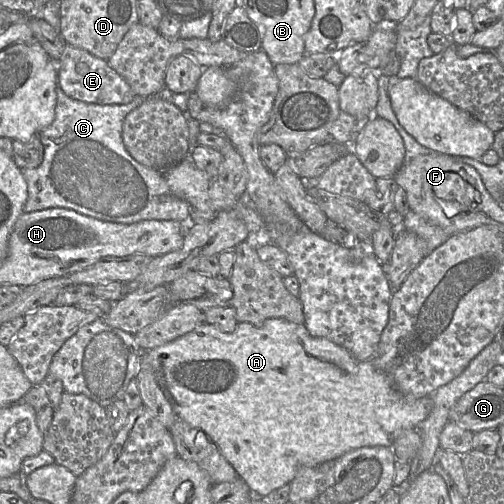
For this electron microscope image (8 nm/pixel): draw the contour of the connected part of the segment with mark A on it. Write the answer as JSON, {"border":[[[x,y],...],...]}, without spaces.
{"border":[[[270,318],[260,325],[241,322],[232,332],[223,332],[216,325],[202,323],[194,330],[177,339],[147,351],[149,364],[177,417],[193,427],[203,430],[216,444],[221,454],[232,465],[238,476],[243,479],[255,497],[264,497],[272,491],[289,484],[300,469],[316,466],[333,460],[341,455],[361,447],[391,447],[399,434],[414,429],[428,416],[431,398],[411,399],[400,394],[390,378],[377,370],[371,361],[358,361],[348,350],[334,342],[309,334],[304,324],[296,324],[284,318]]]}

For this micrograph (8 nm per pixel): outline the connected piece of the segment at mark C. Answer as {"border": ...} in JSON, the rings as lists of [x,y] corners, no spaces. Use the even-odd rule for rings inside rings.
{"border":[[[58,79],[56,92],[55,118],[39,133],[44,148],[43,161],[36,168],[20,168],[28,185],[24,213],[47,208],[67,208],[93,218],[121,224],[143,220],[174,220],[190,224],[191,206],[170,191],[164,171],[137,162],[123,143],[122,127],[125,117],[148,97],[136,96],[133,101],[123,105],[85,103],[67,96],[58,85]]]}

